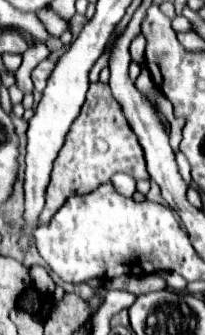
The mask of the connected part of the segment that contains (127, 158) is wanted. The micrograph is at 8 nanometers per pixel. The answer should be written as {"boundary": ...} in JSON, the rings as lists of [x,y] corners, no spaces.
{"boundary":[[[97,81],[90,83],[86,103],[78,119],[70,127],[66,143],[54,161],[52,179],[46,189],[46,203],[38,217],[40,225],[50,223],[54,213],[64,205],[70,195],[90,193],[102,183],[108,183],[114,173],[128,173],[134,179],[148,179],[138,137],[134,137],[134,131],[130,131],[130,125],[126,123],[122,108],[113,97],[108,83]]]}

